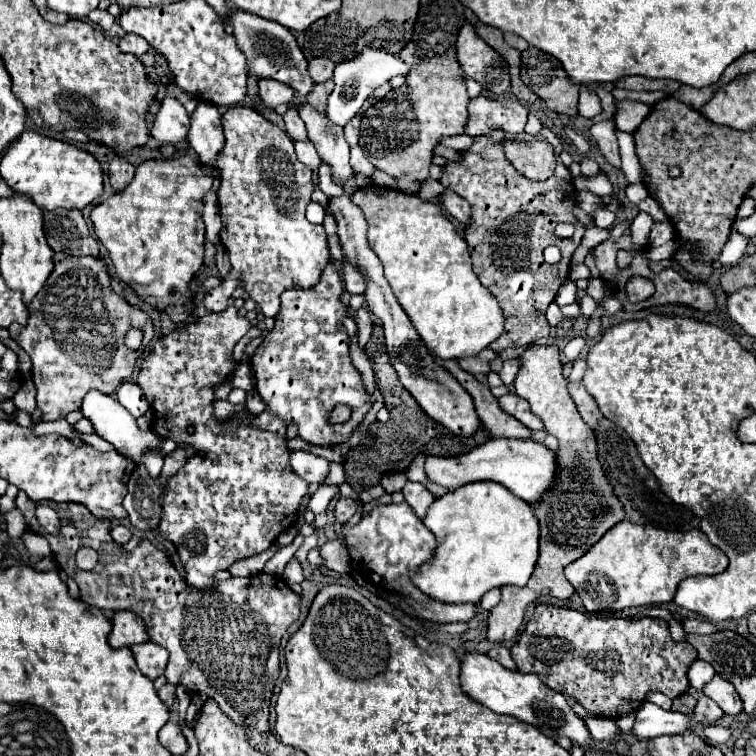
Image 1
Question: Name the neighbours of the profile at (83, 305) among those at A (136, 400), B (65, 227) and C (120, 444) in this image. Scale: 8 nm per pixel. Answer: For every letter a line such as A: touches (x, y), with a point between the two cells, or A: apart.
A: touches (120, 383)
B: touches (76, 255)
C: touches (91, 390)

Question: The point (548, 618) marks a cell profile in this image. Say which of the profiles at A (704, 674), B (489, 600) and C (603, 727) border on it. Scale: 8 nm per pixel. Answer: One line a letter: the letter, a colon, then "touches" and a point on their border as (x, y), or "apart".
A: touches (688, 671)
B: apart
C: touches (605, 717)

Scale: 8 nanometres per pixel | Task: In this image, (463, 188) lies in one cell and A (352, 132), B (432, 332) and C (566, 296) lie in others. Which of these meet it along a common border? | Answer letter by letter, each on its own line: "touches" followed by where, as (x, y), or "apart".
A: apart
B: touches (485, 287)
C: touches (558, 290)

